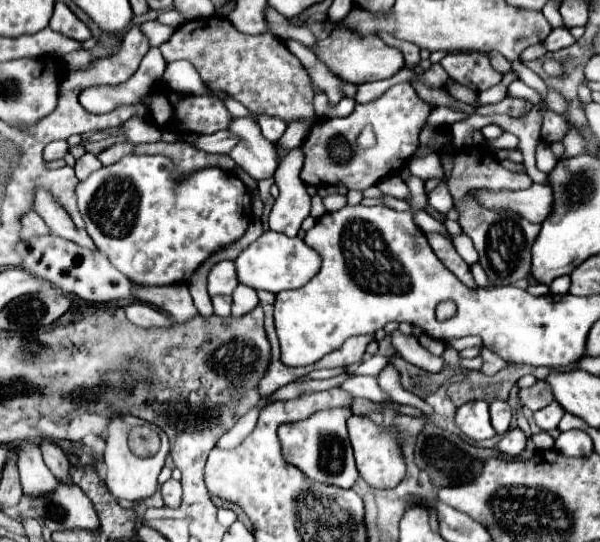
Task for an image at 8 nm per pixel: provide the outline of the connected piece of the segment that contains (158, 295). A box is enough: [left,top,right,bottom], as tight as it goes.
[135,283,199,323]

